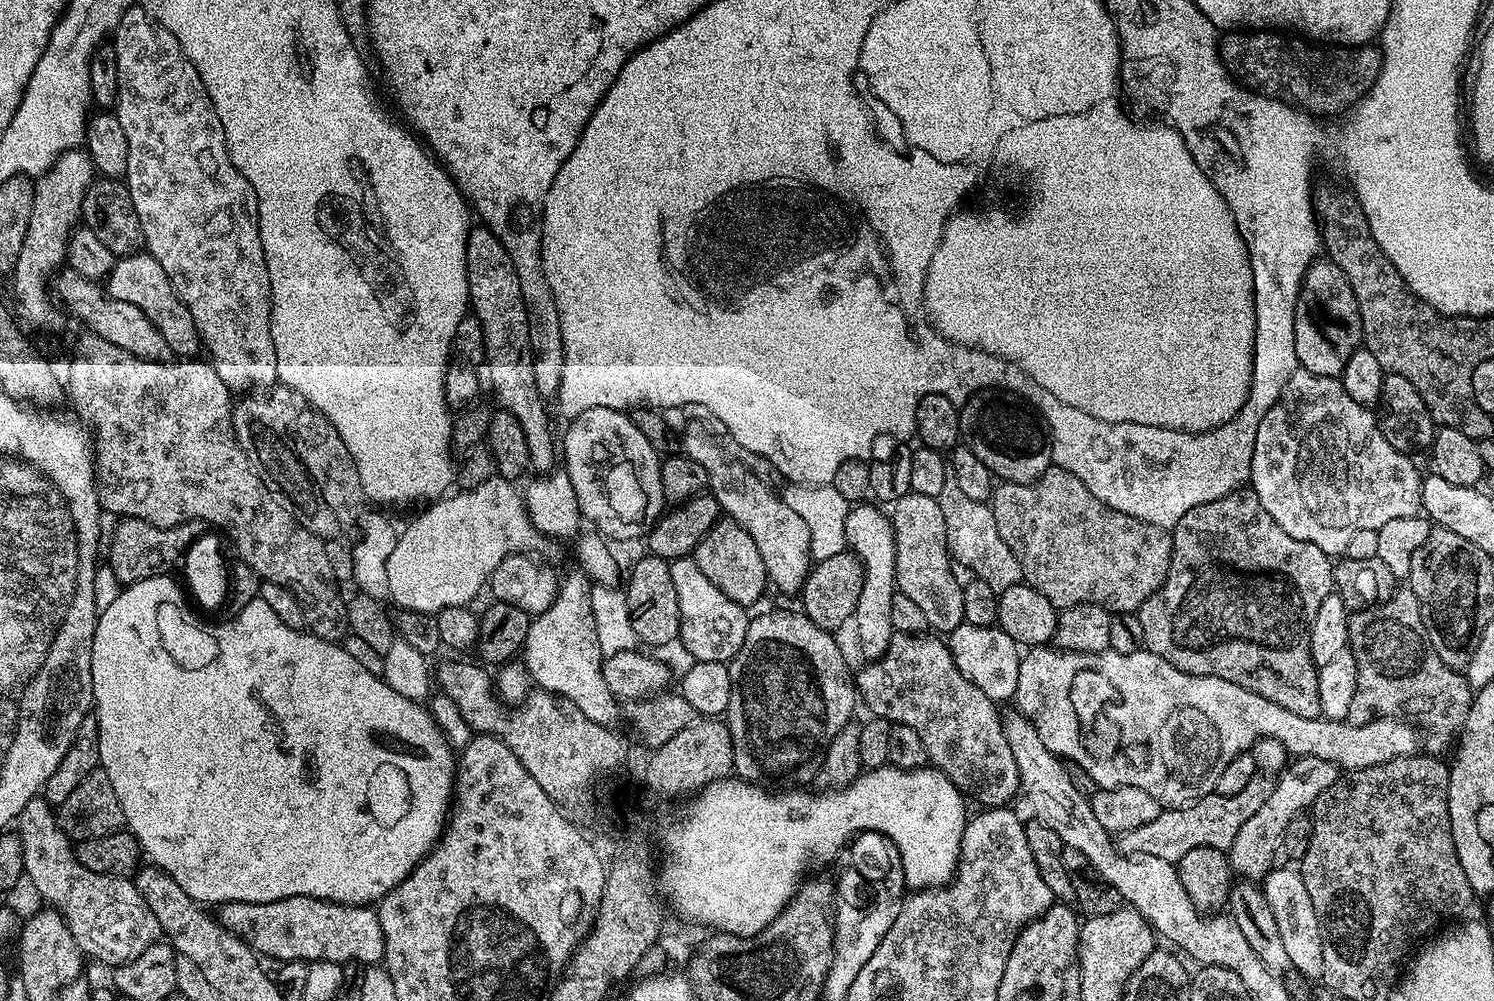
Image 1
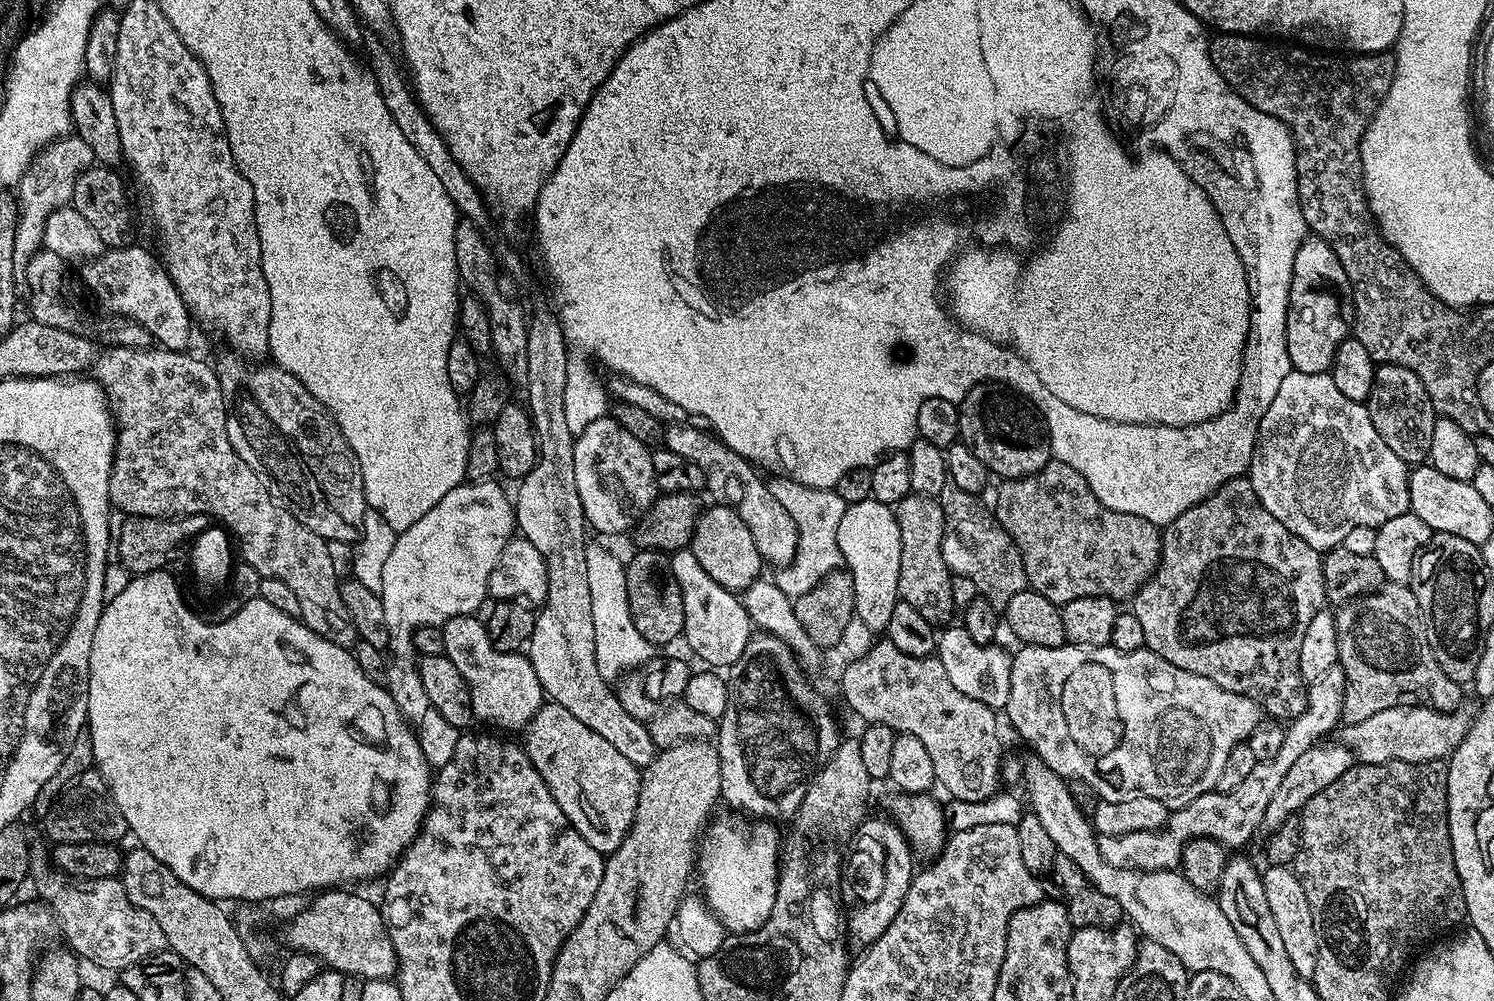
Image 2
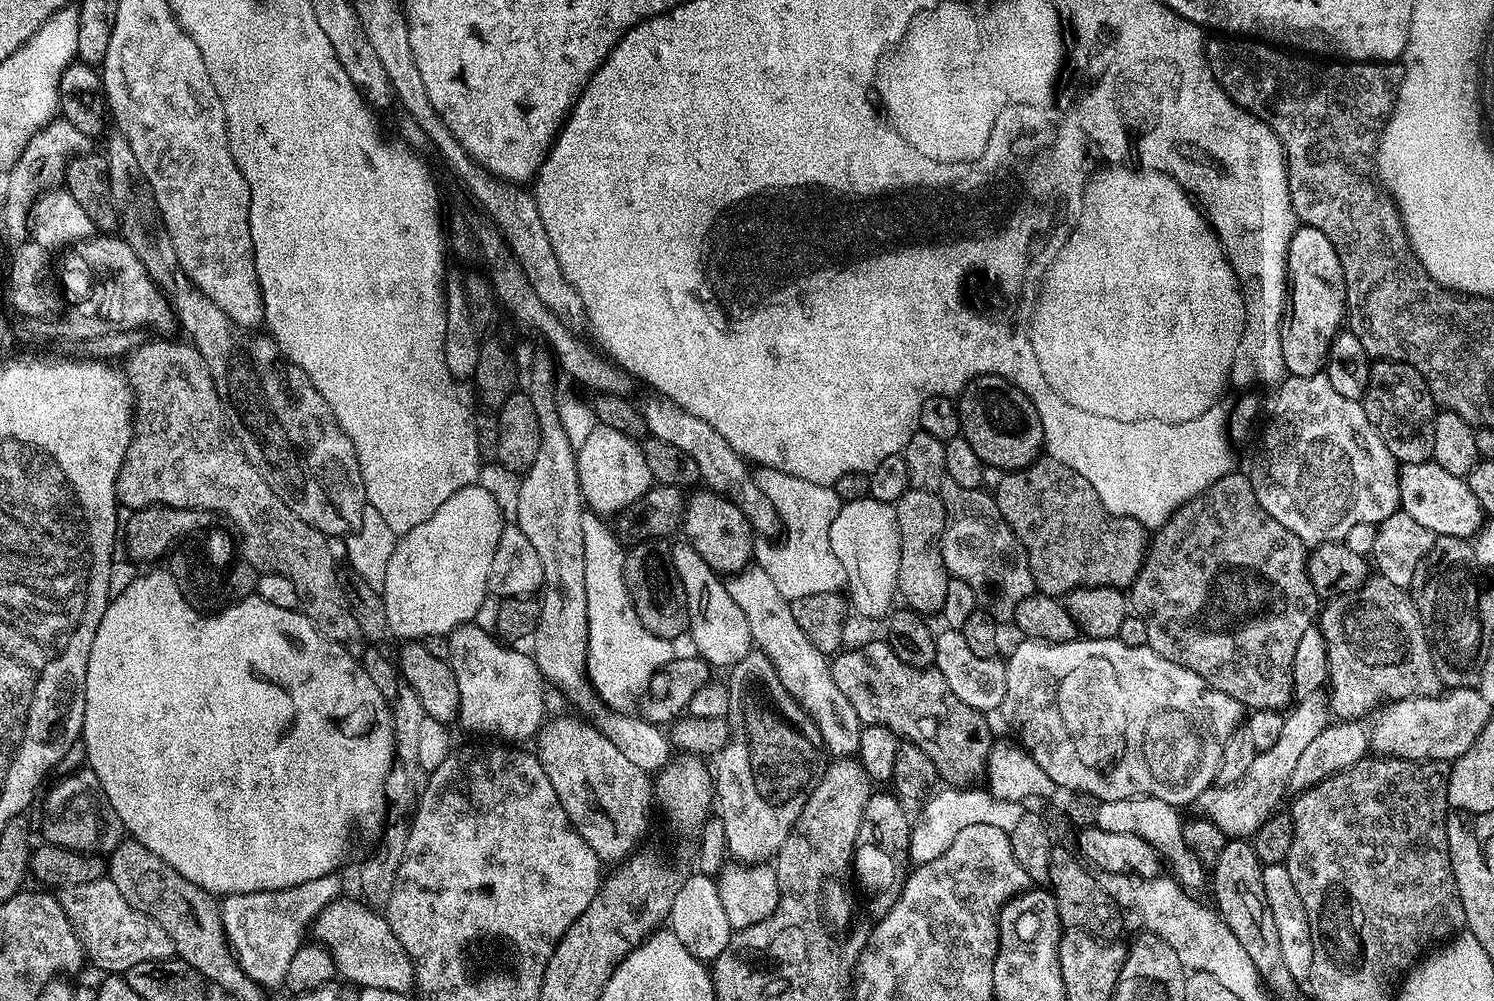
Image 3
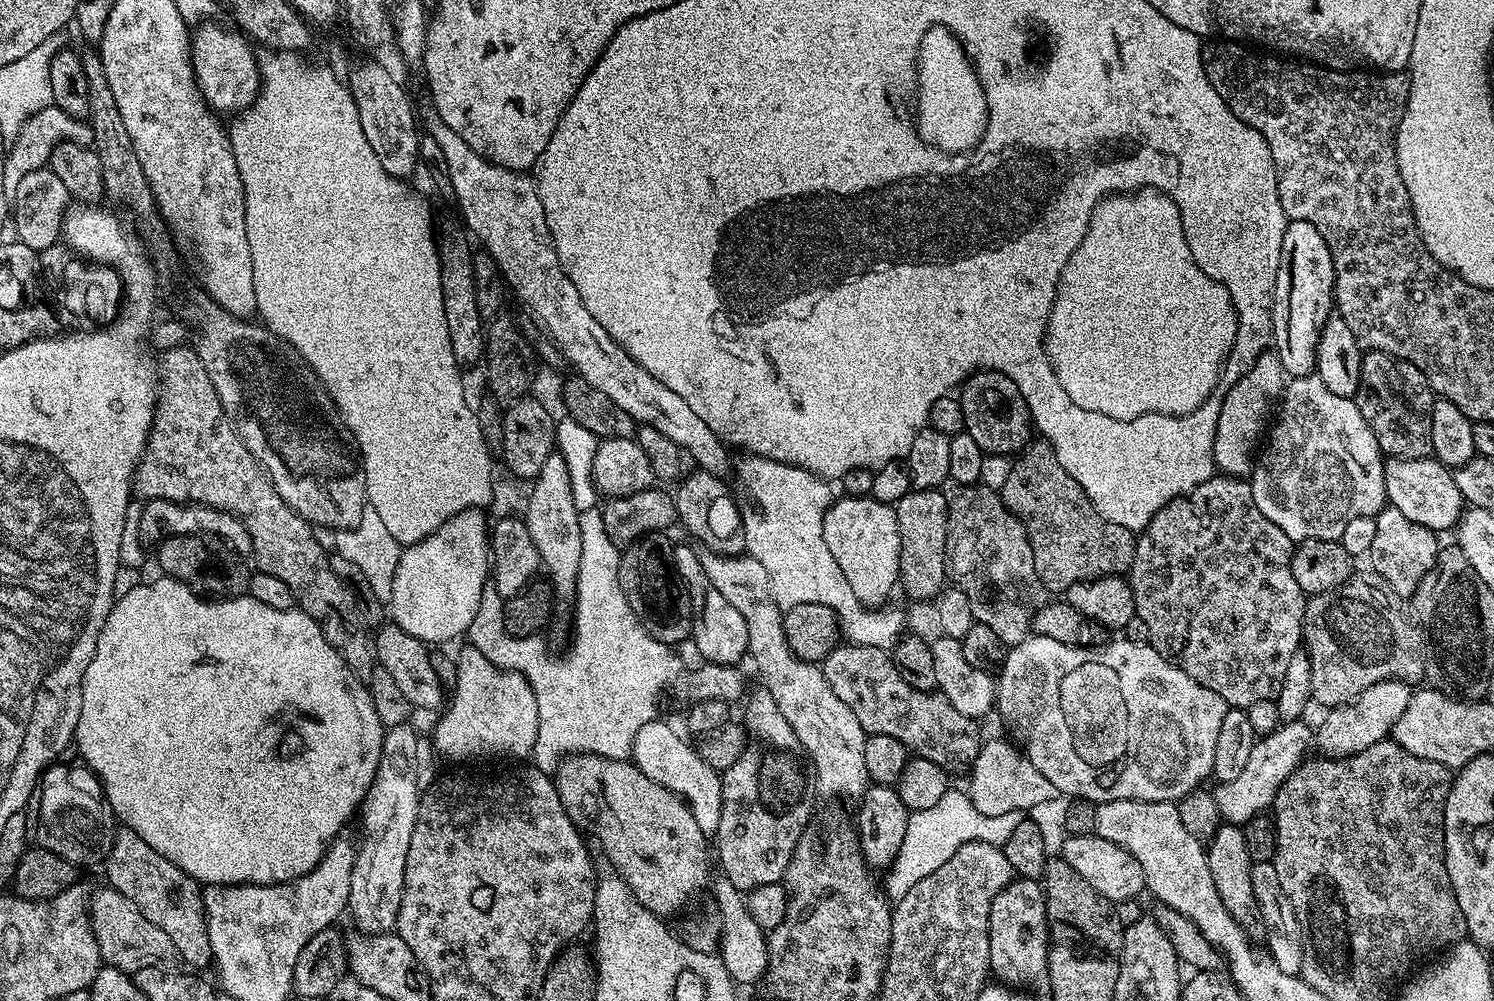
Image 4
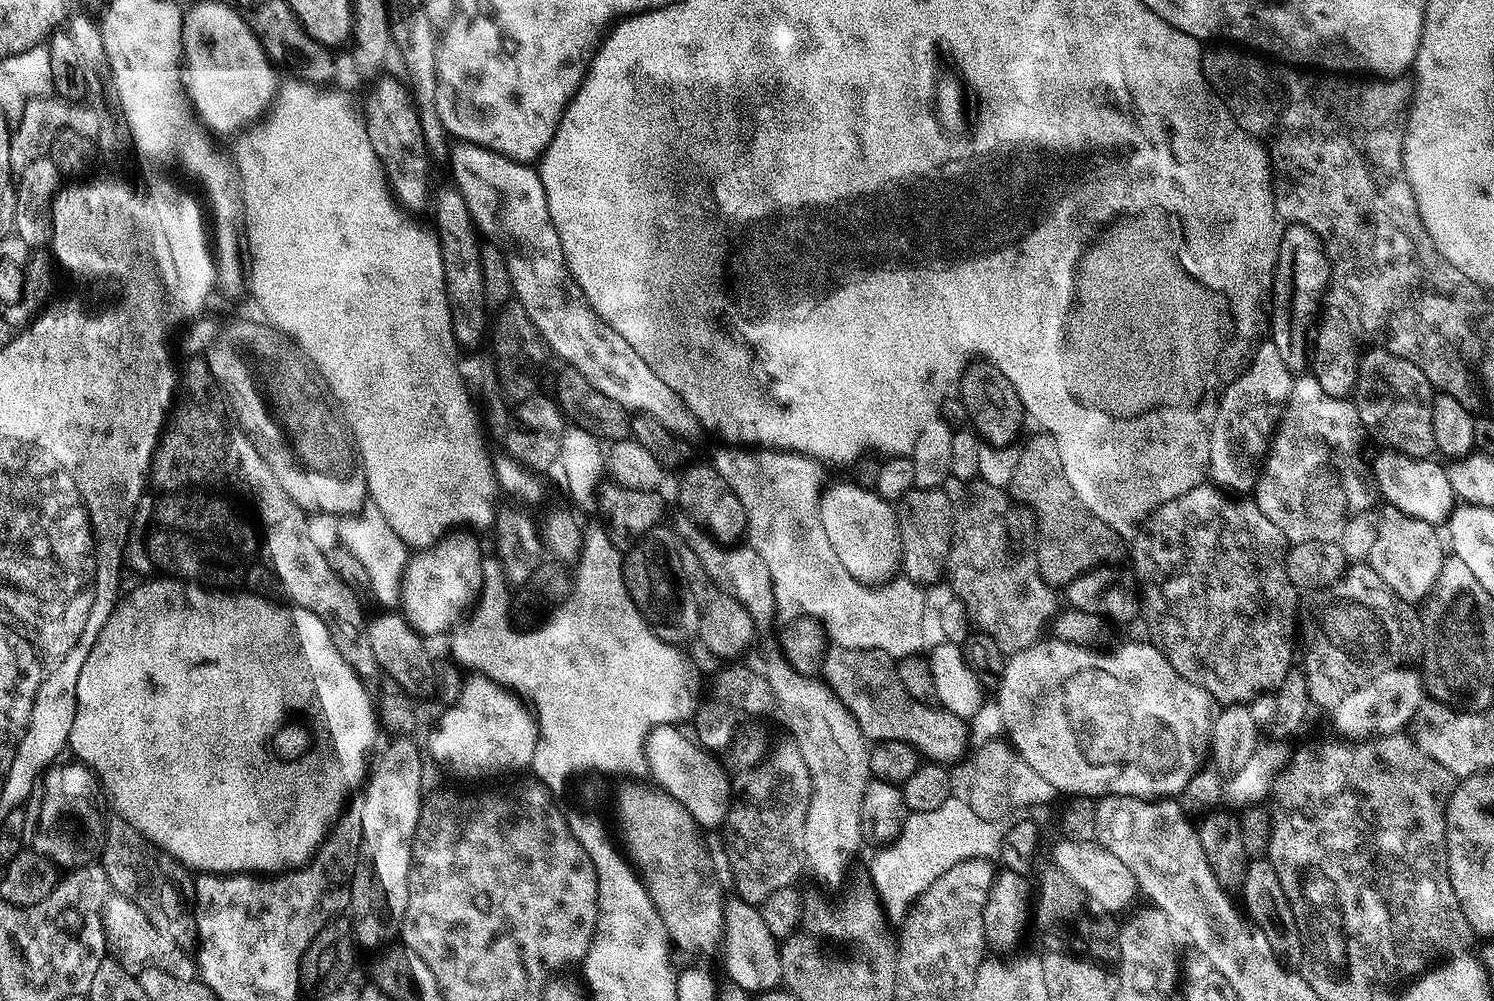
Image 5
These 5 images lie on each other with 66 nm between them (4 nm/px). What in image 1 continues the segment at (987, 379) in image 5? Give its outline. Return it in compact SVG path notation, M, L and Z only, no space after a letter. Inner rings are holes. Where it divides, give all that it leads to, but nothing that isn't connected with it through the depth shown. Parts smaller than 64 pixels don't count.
M981 390L969 396L960 408L960 435L1000 482L1033 484L1054 464L1052 438L1043 416L1015 392Z

